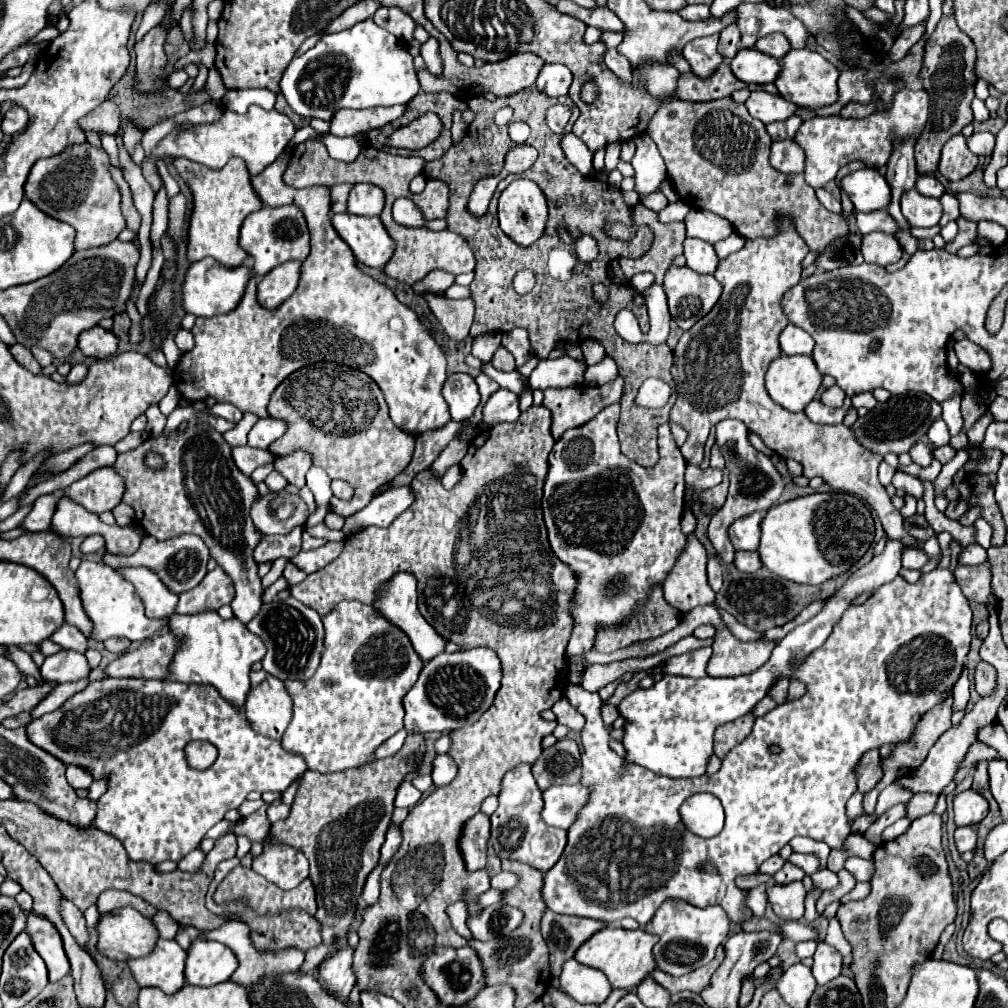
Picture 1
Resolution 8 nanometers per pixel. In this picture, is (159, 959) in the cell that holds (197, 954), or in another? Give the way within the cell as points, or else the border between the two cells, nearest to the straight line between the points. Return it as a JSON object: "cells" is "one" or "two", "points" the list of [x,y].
{"cells":"two","points":[[186,950],[187,958],[185,963],[184,974],[187,983]]}

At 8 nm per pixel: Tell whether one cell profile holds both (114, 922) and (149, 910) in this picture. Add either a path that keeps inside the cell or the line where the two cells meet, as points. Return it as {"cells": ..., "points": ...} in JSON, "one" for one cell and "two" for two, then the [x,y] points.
{"cells":"two","points":[[101,917],[108,915],[118,908],[130,907],[152,919]]}

